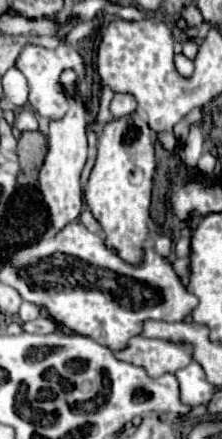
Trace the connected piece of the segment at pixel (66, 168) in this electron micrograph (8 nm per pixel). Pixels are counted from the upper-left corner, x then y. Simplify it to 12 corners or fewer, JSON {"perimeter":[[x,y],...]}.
{"perimeter":[[83,100],[53,120],[39,192],[63,230],[83,208]]}

